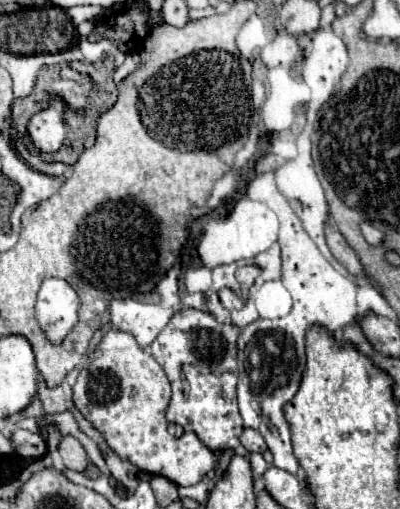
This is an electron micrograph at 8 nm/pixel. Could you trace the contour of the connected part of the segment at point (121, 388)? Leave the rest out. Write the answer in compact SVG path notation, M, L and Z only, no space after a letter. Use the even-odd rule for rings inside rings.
M109 329L97 353L91 355L83 375L73 385L75 407L105 435L107 445L141 471L167 477L175 485L195 485L205 473L217 467L219 459L199 443L195 433L173 437L167 429L165 409L171 399L171 385L161 365L149 351L141 349L131 333Z

